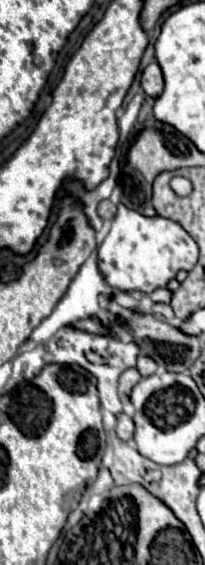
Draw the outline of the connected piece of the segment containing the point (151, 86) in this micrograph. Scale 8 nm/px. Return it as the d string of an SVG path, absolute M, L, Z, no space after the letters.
M152 62L144 72L142 72L142 88L148 96L158 98L164 90L164 80L162 80L162 70L158 62Z

